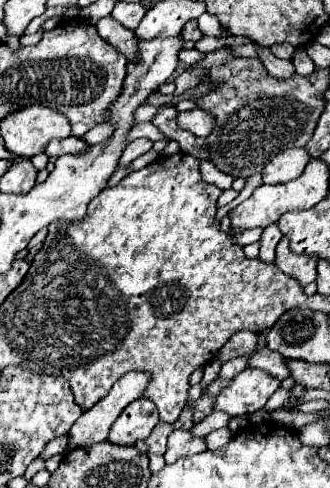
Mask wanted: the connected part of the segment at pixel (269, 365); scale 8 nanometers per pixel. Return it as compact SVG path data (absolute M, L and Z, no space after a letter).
M266 347L254 353L249 360L249 367L266 371L281 381L291 377L291 369L287 367L287 361L276 351L270 352Z

